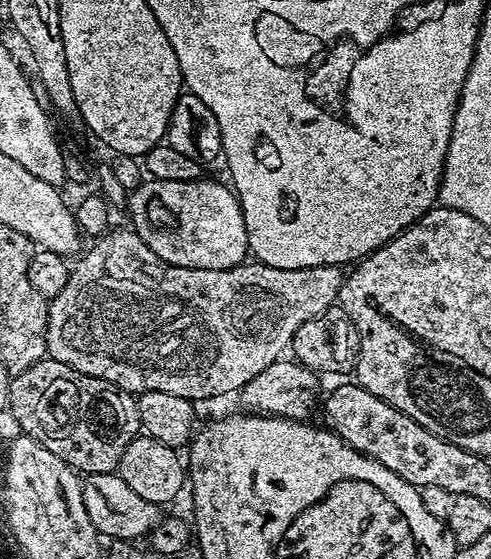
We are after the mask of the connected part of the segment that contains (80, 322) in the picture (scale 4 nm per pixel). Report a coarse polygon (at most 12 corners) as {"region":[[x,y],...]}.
{"region":[[98,235],[48,359],[130,394],[240,393],[340,267],[165,264]]}

